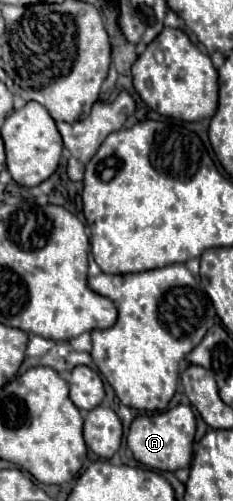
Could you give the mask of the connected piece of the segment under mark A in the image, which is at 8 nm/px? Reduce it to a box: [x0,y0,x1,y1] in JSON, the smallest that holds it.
[127,405,195,471]

